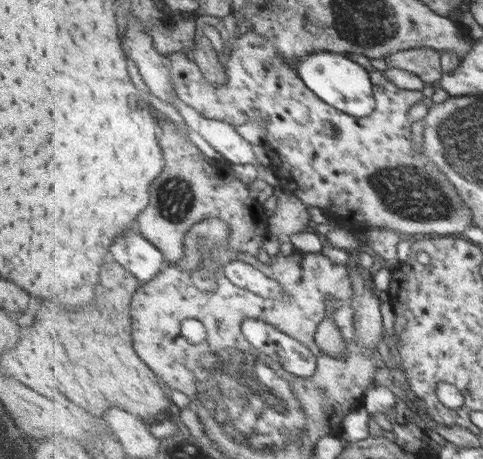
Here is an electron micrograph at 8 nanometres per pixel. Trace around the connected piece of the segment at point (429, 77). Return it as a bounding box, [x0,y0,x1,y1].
[384,47,443,85]

